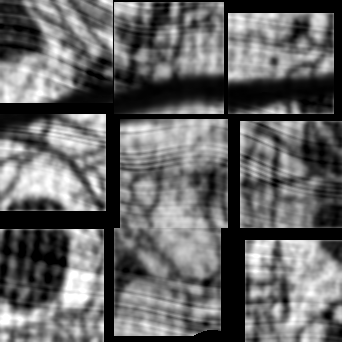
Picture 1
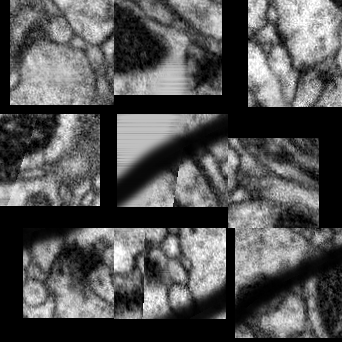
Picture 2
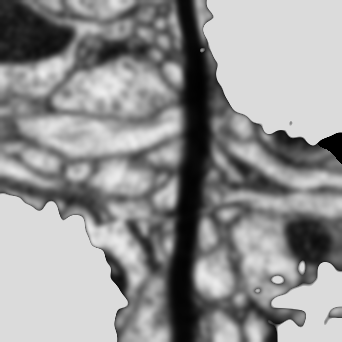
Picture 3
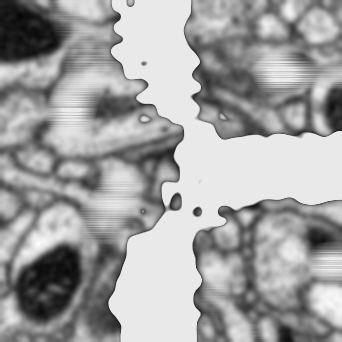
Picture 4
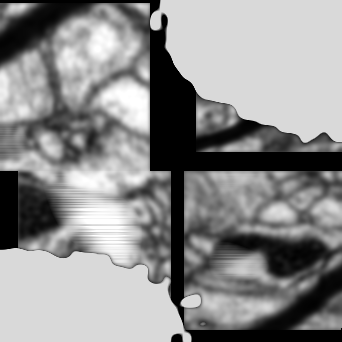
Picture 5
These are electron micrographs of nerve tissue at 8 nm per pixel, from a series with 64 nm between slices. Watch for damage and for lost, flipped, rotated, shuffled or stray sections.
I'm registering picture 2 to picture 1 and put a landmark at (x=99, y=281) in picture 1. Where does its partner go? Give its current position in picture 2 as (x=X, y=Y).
(x=94, y=137)

